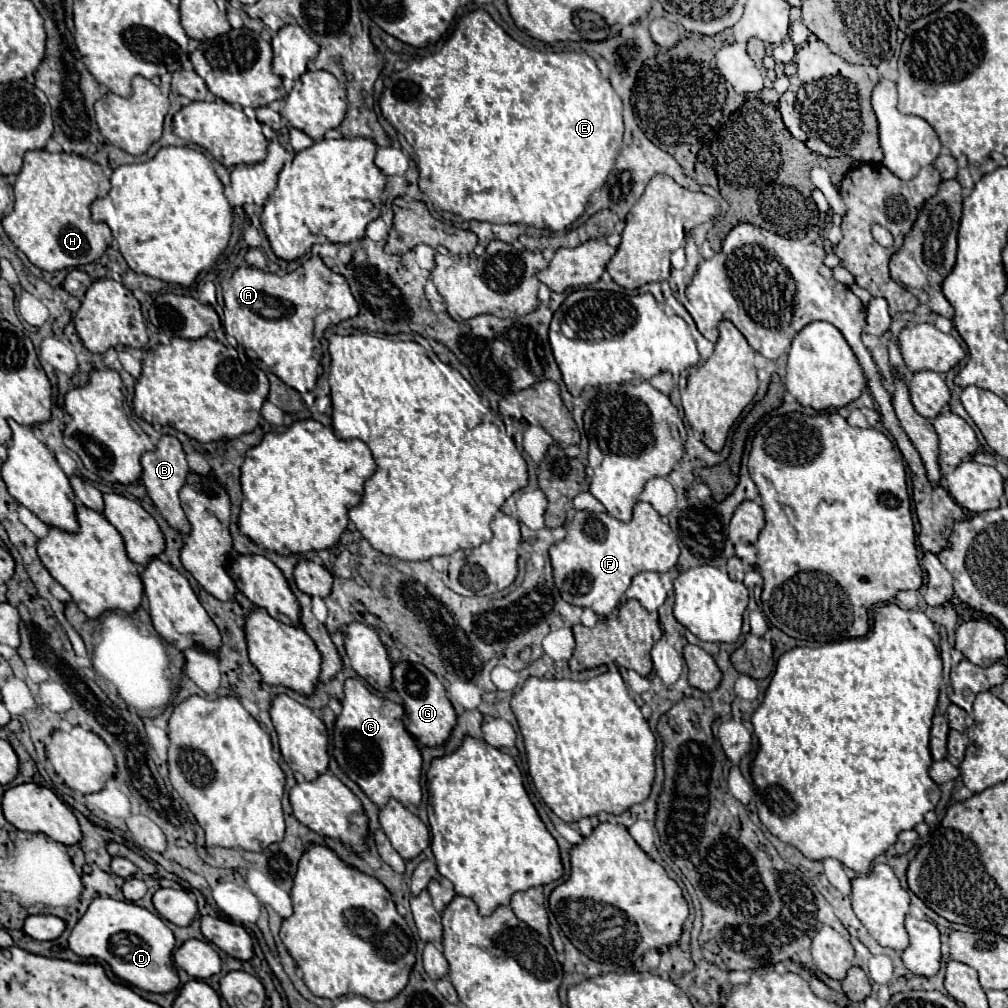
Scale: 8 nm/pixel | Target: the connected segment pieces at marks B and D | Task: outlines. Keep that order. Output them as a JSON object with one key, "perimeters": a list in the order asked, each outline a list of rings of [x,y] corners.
{"perimeters":[[[[164,435],[158,443],[158,447],[150,453],[144,453],[142,455],[142,483],[146,485],[146,491],[150,495],[150,499],[154,501],[154,505],[160,509],[162,517],[168,521],[170,527],[174,527],[176,531],[180,533],[190,533],[190,523],[180,507],[180,499],[178,499],[178,491],[182,489],[188,473],[190,473],[190,467],[188,467],[188,461],[186,461],[186,453],[180,445],[180,441],[176,437],[170,437],[170,435]]],[[[96,897],[84,917],[72,929],[68,945],[80,957],[96,957],[106,961],[116,977],[138,989],[168,993],[180,983],[172,961],[174,933],[156,913],[150,913],[136,903],[118,901],[112,897]]]]}

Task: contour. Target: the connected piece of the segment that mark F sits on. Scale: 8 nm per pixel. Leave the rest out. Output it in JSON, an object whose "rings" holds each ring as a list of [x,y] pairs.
{"rings":[[[648,503],[634,505],[634,517],[624,523],[608,513],[578,511],[566,525],[566,537],[550,547],[554,583],[564,601],[576,607],[588,607],[596,615],[610,615],[634,575],[642,571],[666,573],[677,566],[678,537],[668,523]]]}

